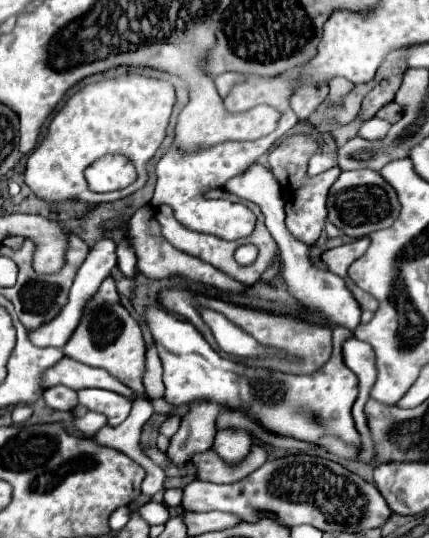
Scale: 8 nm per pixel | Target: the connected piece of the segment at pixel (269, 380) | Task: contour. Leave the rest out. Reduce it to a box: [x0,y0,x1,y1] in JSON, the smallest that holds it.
[145,306,361,460]

